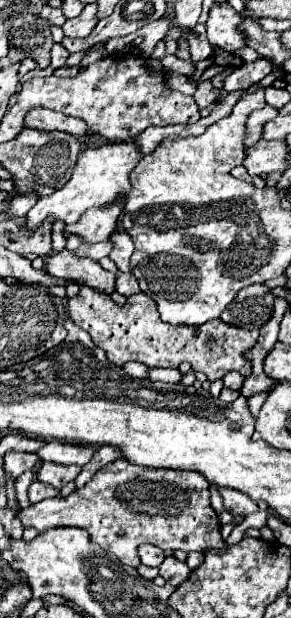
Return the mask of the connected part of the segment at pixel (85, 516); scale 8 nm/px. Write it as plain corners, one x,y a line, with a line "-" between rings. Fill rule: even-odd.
120,458
98,470
84,488
74,490
66,498
48,498
32,504
20,510
18,518
24,528
36,528
38,532
58,526
88,530
92,542
106,552
114,552
122,564
138,568
136,548
144,542
150,542
164,552
176,548
184,552
206,552
208,548
224,546
220,520
210,506
208,486
208,480
204,480
200,472
152,470

